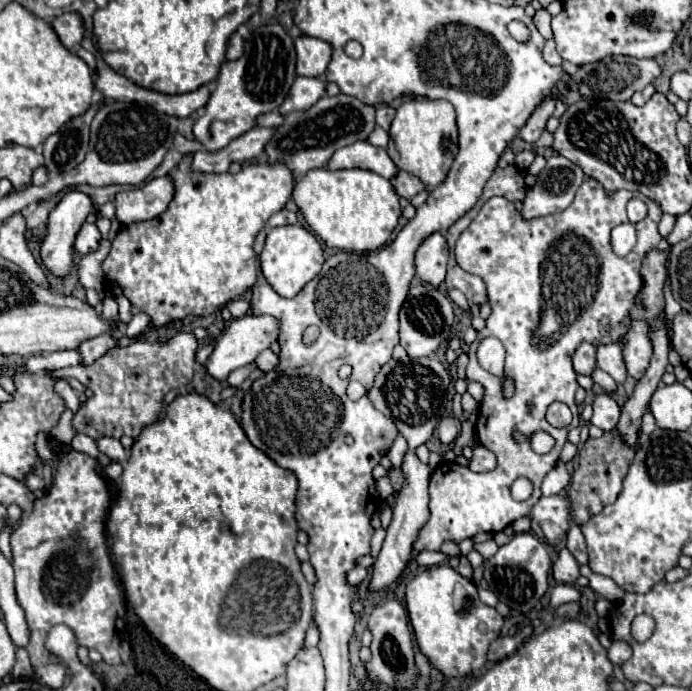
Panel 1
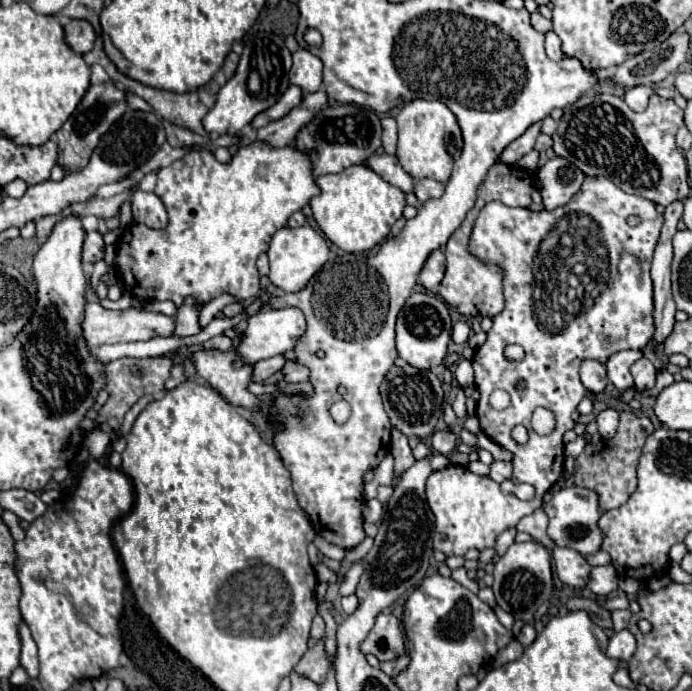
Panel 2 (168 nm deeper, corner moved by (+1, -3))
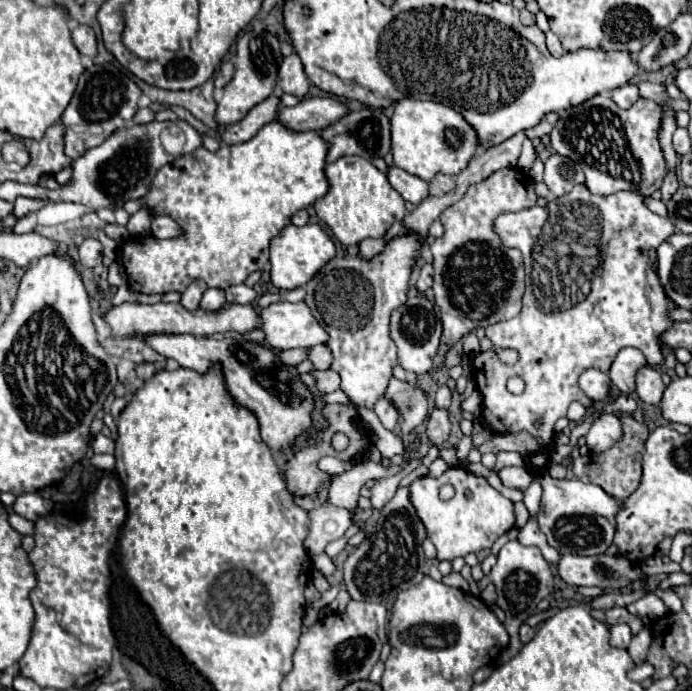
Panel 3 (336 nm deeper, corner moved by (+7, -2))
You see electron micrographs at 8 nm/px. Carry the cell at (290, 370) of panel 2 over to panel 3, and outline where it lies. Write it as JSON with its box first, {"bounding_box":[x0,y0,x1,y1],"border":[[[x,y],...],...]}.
{"bounding_box":[311,370,339,392],"border":[[[313,370],[311,376],[315,378],[315,386],[319,392],[335,392],[339,390],[339,374],[333,370]]]}

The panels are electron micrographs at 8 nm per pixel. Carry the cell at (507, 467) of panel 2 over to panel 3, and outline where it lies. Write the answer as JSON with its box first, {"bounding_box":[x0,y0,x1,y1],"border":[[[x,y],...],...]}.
{"bounding_box":[497,466,533,490],"border":[[[507,466],[507,468],[501,468],[497,474],[505,486],[517,488],[517,490],[525,490],[533,482],[533,474],[525,466],[521,466],[521,468]]]}

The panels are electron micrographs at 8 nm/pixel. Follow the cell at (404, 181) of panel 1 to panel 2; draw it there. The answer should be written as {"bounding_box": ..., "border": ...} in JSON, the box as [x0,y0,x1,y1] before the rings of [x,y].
{"bounding_box":[415,179,445,203],"border":[[[421,179],[421,181],[415,181],[415,195],[421,203],[425,203],[427,199],[435,199],[435,197],[441,197],[445,191],[445,185],[435,181],[435,179]]]}

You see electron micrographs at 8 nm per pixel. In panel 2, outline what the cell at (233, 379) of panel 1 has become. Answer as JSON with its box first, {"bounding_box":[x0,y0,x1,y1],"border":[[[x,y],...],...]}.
{"bounding_box":[253,355,285,383],"border":[[[277,355],[277,357],[269,357],[269,359],[263,359],[263,361],[257,361],[257,363],[255,363],[255,371],[253,371],[253,381],[263,383],[267,377],[275,375],[277,371],[281,371],[283,365],[285,365],[285,357],[283,357],[283,355]]]}

